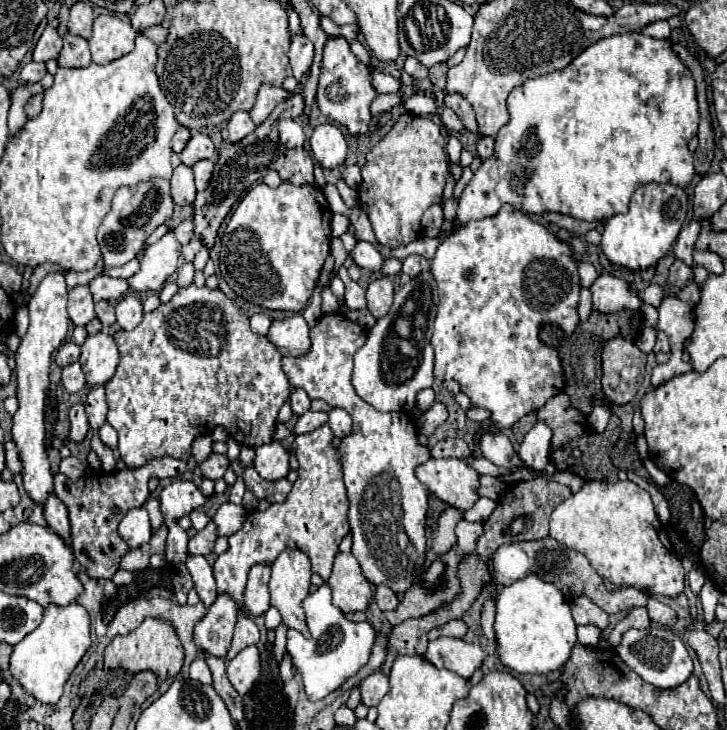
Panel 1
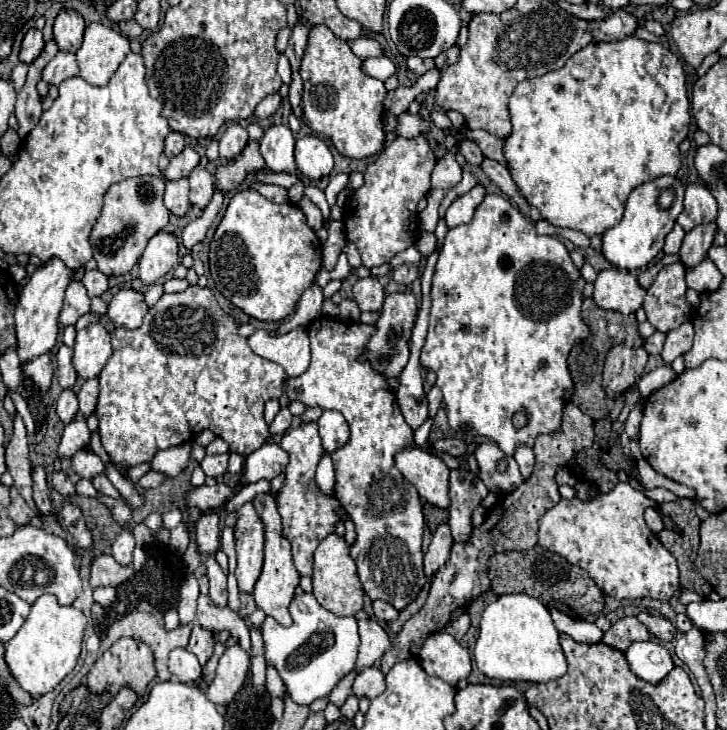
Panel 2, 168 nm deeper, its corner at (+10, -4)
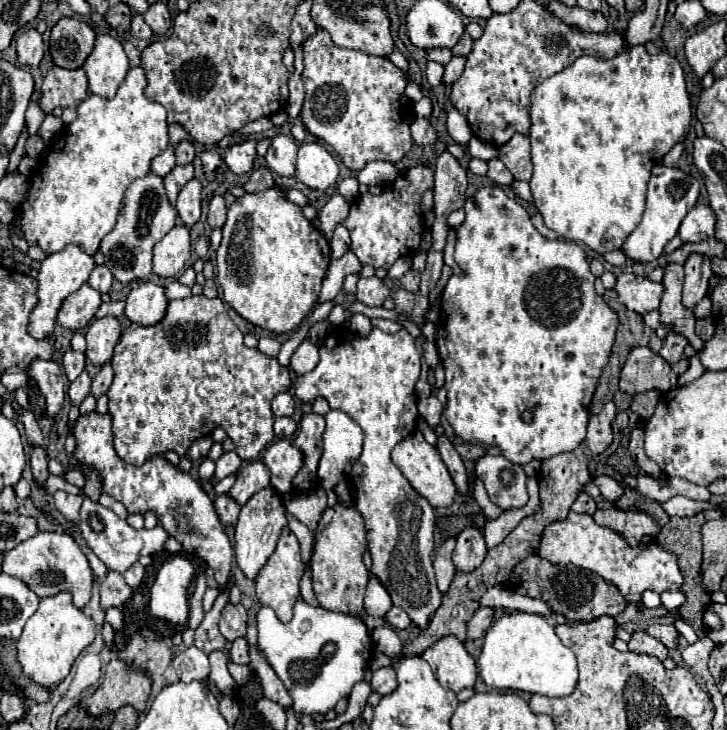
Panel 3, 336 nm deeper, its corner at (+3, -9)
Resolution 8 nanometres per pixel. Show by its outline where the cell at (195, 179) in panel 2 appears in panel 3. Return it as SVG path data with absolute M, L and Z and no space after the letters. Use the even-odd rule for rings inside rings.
M214 193L208 205L208 223L210 227L222 227L226 221L226 207L224 207L224 197Z

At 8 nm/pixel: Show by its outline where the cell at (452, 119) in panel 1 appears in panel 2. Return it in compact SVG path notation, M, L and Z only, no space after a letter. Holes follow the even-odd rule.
M463 140L461 142L461 154L467 158L469 164L475 164L475 166L481 166L481 160L485 160L481 148L471 140Z

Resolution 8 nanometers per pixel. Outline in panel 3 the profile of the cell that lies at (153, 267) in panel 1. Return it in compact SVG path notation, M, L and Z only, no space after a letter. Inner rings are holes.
M174 227L166 237L154 245L152 273L158 277L178 277L190 259L190 233L188 229Z

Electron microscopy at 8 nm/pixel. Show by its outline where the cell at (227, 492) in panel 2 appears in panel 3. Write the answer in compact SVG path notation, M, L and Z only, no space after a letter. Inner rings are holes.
M248 463L246 467L242 467L236 475L236 483L232 485L232 489L228 491L228 495L238 503L244 505L254 493L258 493L262 487L270 485L270 477L268 477L268 469L264 467L264 463Z

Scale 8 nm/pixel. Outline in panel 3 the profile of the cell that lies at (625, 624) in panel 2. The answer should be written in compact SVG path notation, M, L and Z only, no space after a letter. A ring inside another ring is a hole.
M634 631L632 639L628 641L628 649L632 653L646 653L646 655L654 655L660 661L664 657L668 657L668 649L654 637L650 637L646 631Z

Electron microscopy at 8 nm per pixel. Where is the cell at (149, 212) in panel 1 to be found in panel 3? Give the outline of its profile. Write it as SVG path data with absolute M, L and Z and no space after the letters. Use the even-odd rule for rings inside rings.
M150 173L148 177L136 179L124 193L116 227L100 243L104 265L112 271L114 279L126 285L148 277L152 271L152 247L176 225L176 217L178 213L166 197L162 177Z

